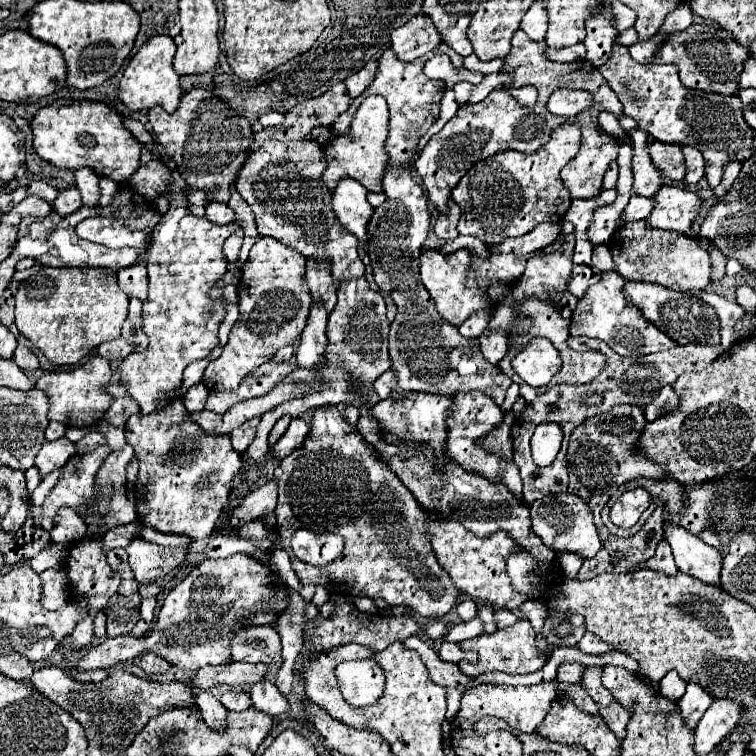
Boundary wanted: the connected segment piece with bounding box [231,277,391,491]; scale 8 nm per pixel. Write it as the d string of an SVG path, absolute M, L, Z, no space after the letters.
M365 277L343 281L337 289L337 305L329 313L329 325L327 325L329 345L327 345L327 353L325 353L327 355L327 365L323 365L323 369L319 369L319 375L329 383L329 387L325 391L305 393L305 397L301 397L301 399L285 401L279 407L263 413L261 423L257 425L255 439L241 457L241 463L243 463L241 473L237 473L237 477L233 479L231 491L235 491L241 485L241 481L245 479L247 469L253 467L257 463L257 459L261 459L269 451L267 435L273 429L273 425L279 421L281 415L289 413L291 417L299 417L307 409L345 403L351 395L351 391L349 391L349 377L351 375L361 381L359 383L361 387L363 385L371 387L379 375L383 375L387 369L391 369L391 359L389 359L389 353L387 353L387 335L389 335L389 321L385 317L385 301L383 301L381 293L371 291L369 285L365 283Z

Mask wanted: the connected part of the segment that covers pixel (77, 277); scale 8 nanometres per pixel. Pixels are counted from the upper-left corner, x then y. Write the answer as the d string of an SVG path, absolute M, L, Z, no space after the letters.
M43 267L21 283L15 295L15 325L51 363L75 365L95 347L121 335L129 297L119 289L115 271Z

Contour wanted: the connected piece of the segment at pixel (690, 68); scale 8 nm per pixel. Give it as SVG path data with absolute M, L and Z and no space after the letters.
M691 25L685 31L671 33L661 49L657 51L655 63L673 63L679 69L681 83L689 89L711 91L721 95L737 95L739 75L743 71L743 63L749 57L749 51L739 45L731 33L723 29L715 29L713 25Z

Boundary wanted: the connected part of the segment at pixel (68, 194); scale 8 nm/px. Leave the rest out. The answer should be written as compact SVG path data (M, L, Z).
M69 187L69 189L61 191L59 197L53 201L53 209L55 209L61 217L71 215L71 213L77 211L81 205L83 205L83 203L81 203L81 195L79 195L79 191L77 191L75 187Z

